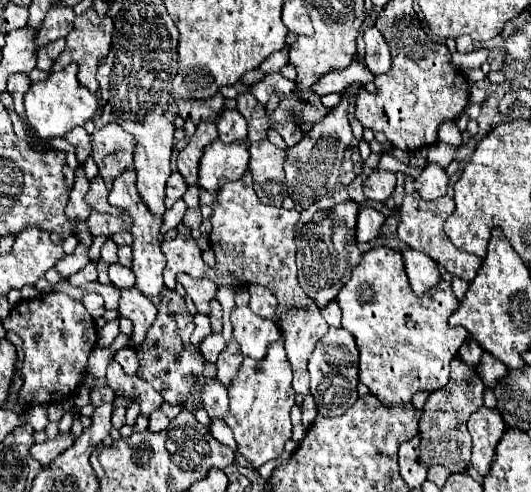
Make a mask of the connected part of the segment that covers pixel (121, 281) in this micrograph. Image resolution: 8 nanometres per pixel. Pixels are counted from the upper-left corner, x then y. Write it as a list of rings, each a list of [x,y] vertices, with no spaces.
[[[113,264],[113,266],[109,266],[109,280],[115,288],[129,290],[135,284],[135,274],[131,268],[125,268],[121,264]]]

